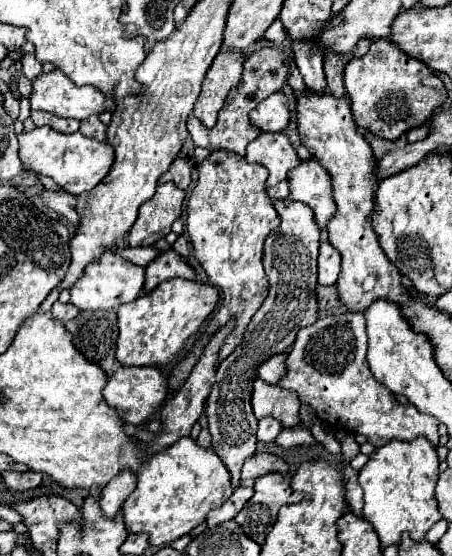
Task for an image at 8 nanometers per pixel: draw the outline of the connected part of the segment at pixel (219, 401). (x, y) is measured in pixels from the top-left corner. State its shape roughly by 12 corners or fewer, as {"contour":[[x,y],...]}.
{"contour":[[273,202],[269,296],[221,362],[205,414],[211,446],[241,486],[255,454],[259,364],[317,322],[313,210]]}

